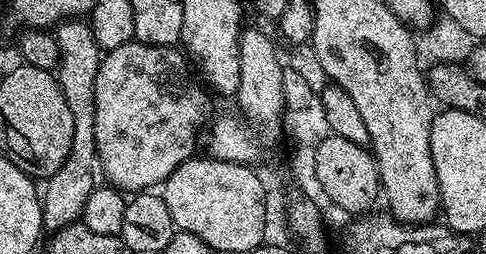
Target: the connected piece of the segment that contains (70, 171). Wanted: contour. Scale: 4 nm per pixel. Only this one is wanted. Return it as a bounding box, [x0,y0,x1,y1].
[40,20,102,231]

